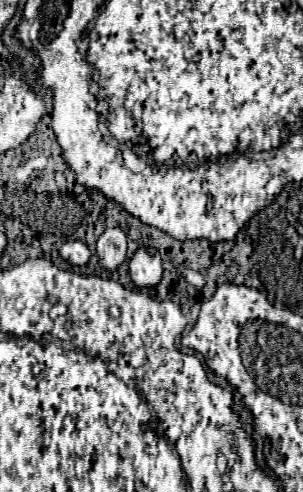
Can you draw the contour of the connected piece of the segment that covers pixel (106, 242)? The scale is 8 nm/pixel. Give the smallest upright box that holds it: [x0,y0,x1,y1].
[97,227,127,271]

